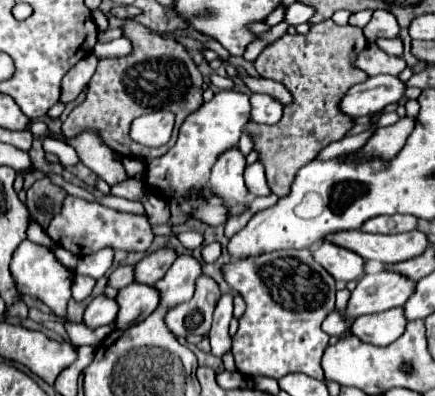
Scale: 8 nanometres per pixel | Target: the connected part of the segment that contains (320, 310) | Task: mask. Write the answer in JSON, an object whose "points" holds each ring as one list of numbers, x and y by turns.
{"points":[[289,249,289,251,273,251,253,259,233,259,227,267,223,267,223,275,231,289,237,289,243,295,247,309,239,319,239,331,233,337,233,355,237,371,247,377,265,375,279,379,288,373,304,373,319,380,324,380,321,367,323,351,327,349,329,335,323,333,321,323,335,309,335,283,333,277,313,261,311,249]]}

